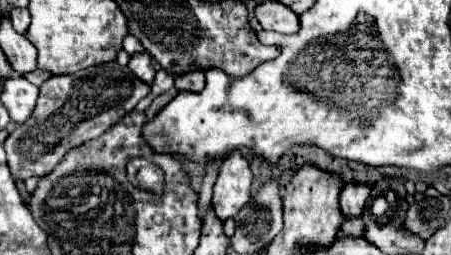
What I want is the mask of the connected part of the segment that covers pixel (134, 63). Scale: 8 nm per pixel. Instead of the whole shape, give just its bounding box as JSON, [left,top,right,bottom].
[129,52,155,84]

